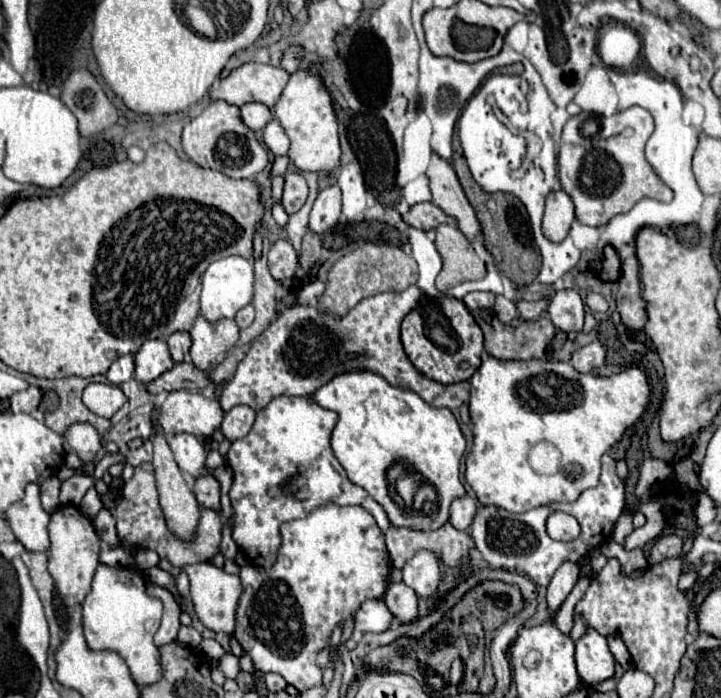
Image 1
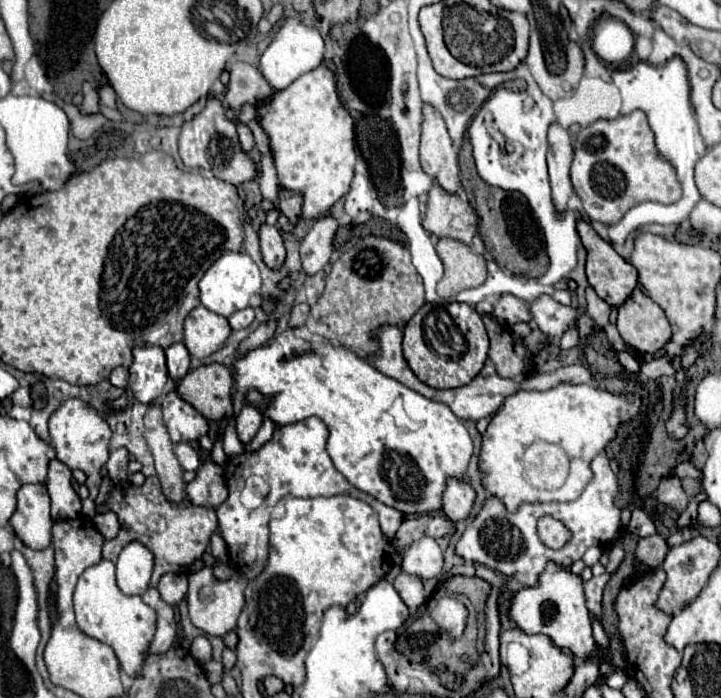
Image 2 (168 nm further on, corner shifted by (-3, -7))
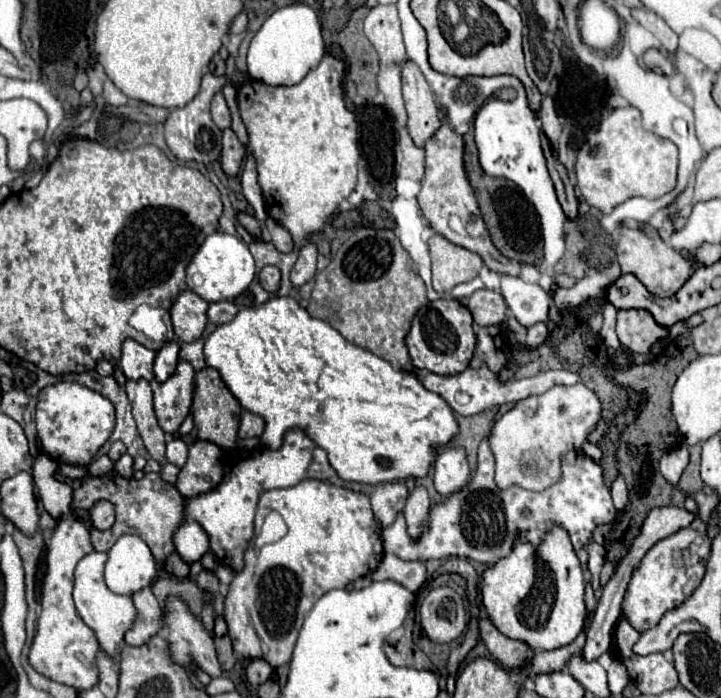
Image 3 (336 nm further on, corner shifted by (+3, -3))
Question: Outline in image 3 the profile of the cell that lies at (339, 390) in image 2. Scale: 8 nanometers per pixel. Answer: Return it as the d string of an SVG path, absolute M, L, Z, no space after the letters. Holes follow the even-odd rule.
M274 297L270 299L268 303L264 303L262 307L258 309L242 309L230 323L224 323L220 327L216 327L216 331L206 339L206 345L204 345L204 355L206 355L206 363L214 369L220 371L220 377L222 381L226 383L226 387L232 391L232 395L238 399L238 403L250 411L250 413L256 413L256 415L262 415L266 427L264 427L264 433L262 433L262 445L268 447L268 449L278 449L282 445L282 437L284 437L284 431L290 429L290 427L300 427L306 431L306 435L318 445L322 447L326 453L328 453L328 461L330 465L334 467L334 471L338 473L340 479L344 481L358 481L358 483L366 483L366 485L378 485L378 483L406 483L408 477L414 477L414 479L420 479L420 477L426 477L428 471L430 471L430 465L434 463L434 459L438 457L438 447L444 447L448 445L456 435L458 435L458 423L456 423L456 417L452 413L452 409L448 407L448 403L424 389L420 385L420 381L414 377L414 373L406 373L406 371L400 371L396 367L392 367L388 361L384 361L382 357L378 355L372 355L370 351L346 341L338 331L334 331L328 323L320 321L320 319L314 319L308 315L306 309L302 309L292 297Z

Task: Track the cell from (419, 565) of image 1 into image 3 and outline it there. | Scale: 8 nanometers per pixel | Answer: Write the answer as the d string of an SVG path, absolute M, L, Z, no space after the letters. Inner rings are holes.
M416 487L408 495L406 507L404 507L408 535L412 539L418 539L418 535L422 535L422 527L426 527L426 515L430 515L430 499L428 499L428 493L426 493L424 487Z

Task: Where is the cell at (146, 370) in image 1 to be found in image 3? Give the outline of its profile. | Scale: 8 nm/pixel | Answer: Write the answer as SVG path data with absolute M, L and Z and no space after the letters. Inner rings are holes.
M126 339L122 343L122 359L120 359L120 369L124 367L124 375L132 381L138 379L146 379L152 381L154 373L152 373L152 365L154 365L154 357L156 351L146 349L144 345L136 343L134 339ZM124 363L124 365L122 365Z

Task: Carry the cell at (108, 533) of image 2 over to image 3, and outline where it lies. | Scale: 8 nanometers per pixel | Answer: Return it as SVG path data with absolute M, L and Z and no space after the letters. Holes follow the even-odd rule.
M98 501L92 509L90 509L90 517L92 517L92 525L100 531L106 531L114 525L114 505L110 501Z

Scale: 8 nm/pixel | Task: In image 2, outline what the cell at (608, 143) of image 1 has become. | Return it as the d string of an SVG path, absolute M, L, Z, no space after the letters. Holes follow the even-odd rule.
M620 93L620 117L616 117L612 121L598 119L578 133L570 177L572 177L574 191L580 195L582 203L584 203L584 211L588 213L588 217L594 221L606 223L606 225L618 223L630 207L634 207L642 201L674 203L682 195L680 181L676 177L674 165L668 159L664 159L658 153L658 149L654 147L654 135L652 135L652 129L648 127L646 115L640 109L632 111L630 115L622 113L622 93Z

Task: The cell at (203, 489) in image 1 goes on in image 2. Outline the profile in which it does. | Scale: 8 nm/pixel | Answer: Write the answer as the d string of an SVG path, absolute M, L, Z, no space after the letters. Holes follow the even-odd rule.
M204 461L198 467L196 477L186 485L186 497L194 505L216 509L228 497L224 469L214 461Z

